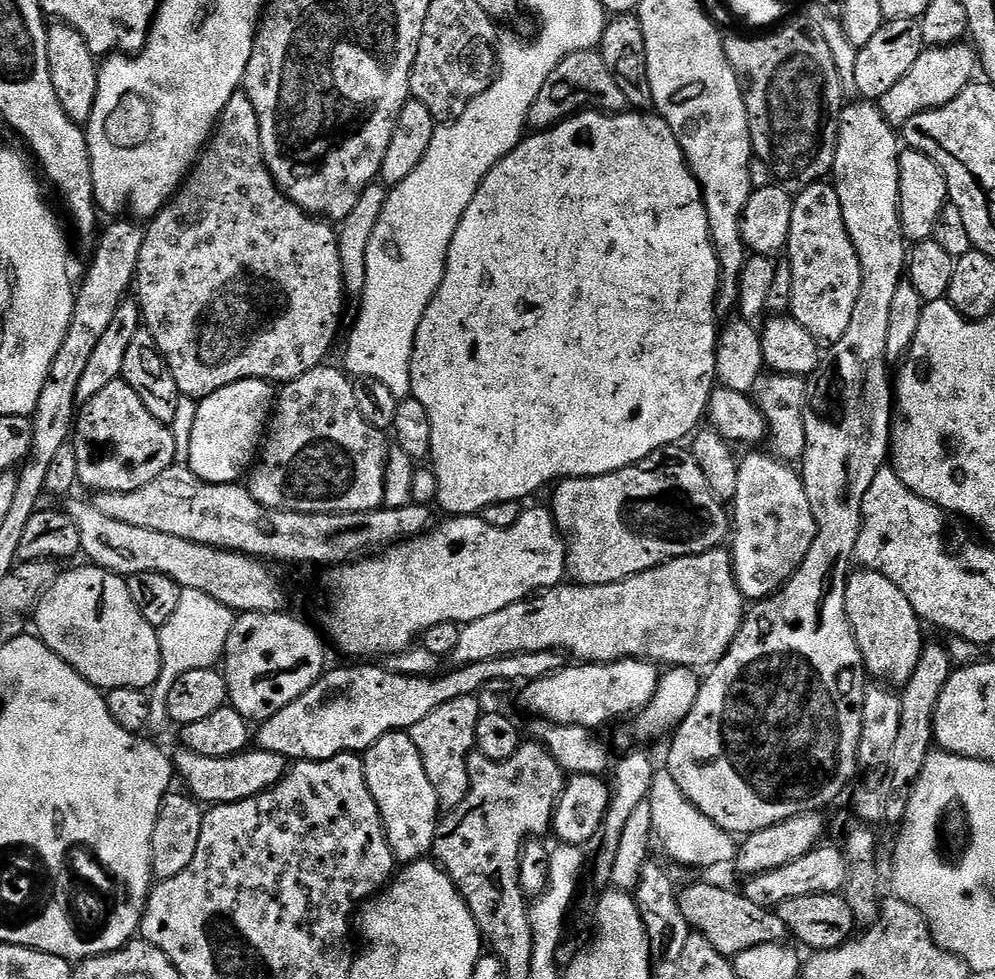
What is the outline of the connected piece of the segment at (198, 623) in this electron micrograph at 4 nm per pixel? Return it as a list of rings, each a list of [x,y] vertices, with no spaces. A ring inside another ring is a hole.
[[[200,604],[194,605],[193,608],[188,608],[188,606],[181,606],[179,610],[171,616],[170,622],[166,622],[158,630],[160,634],[162,670],[160,671],[160,677],[157,678],[154,687],[150,692],[153,717],[167,717],[168,695],[170,694],[170,690],[174,690],[174,682],[178,682],[178,678],[182,678],[182,674],[190,674],[190,670],[202,670],[203,668],[211,668],[221,663],[222,657],[224,655],[224,647],[226,646],[226,638],[232,629],[234,616],[231,611],[221,610],[219,607],[207,607],[208,608],[203,608],[203,606]]]

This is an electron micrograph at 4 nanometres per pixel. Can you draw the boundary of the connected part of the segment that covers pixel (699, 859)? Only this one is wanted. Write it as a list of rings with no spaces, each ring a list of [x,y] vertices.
[[[660,770],[653,775],[652,789],[646,802],[650,806],[652,831],[658,844],[668,851],[668,856],[684,868],[716,868],[719,864],[731,865],[736,859],[738,840],[731,832],[716,825],[689,803],[680,792],[674,790],[672,775]]]

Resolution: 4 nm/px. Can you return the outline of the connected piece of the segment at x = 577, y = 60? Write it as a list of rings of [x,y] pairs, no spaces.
[[[599,51],[575,52],[562,58],[554,74],[546,78],[546,86],[542,86],[538,98],[534,98],[534,106],[530,106],[528,128],[532,130],[553,128],[567,116],[575,116],[584,109],[615,114],[625,111],[628,107],[626,94],[622,94],[615,74],[606,66],[606,62],[602,62]]]

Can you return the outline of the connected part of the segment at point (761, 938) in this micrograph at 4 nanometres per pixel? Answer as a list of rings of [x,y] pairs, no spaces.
[[[692,884],[688,889],[681,891],[678,896],[680,903],[680,916],[689,924],[689,929],[695,930],[699,935],[714,946],[723,956],[737,956],[742,950],[754,950],[763,944],[773,943],[772,924],[768,921],[769,913],[765,909],[748,903],[743,898],[731,896],[712,884]]]

